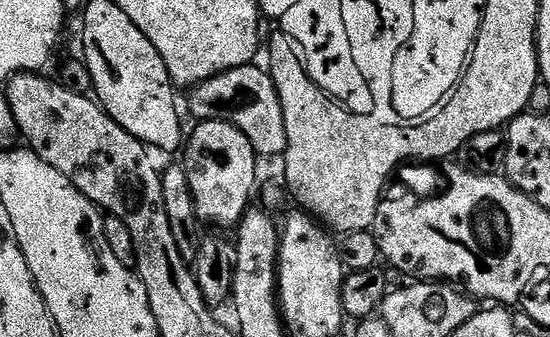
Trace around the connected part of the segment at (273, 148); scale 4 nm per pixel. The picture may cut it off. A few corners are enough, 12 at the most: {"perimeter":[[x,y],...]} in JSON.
{"perimeter":[[242,65],[194,86],[196,122],[228,121],[260,158],[284,156],[268,70]]}

